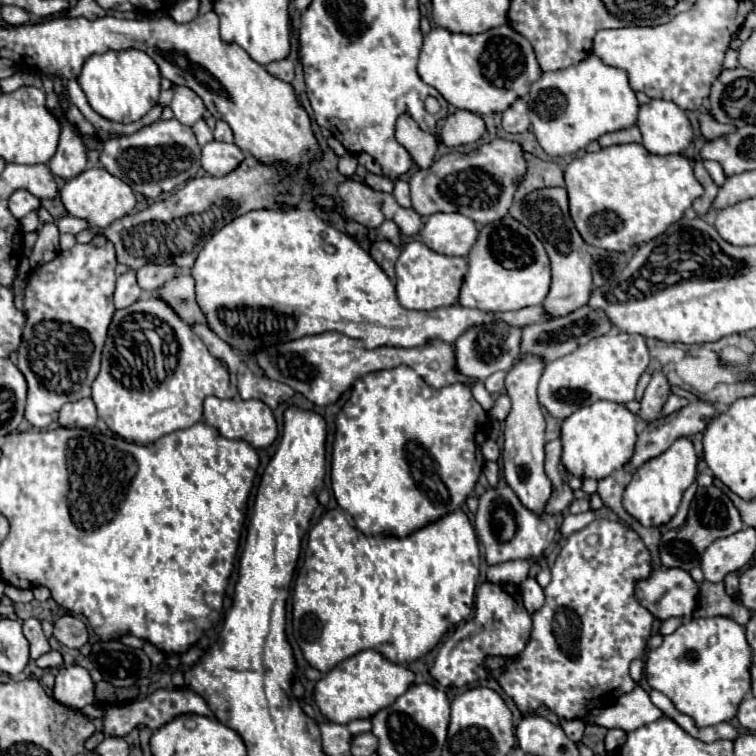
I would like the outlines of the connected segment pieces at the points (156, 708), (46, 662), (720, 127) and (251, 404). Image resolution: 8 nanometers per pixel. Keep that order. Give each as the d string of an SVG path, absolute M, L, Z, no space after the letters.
M177 688L177 690L157 690L151 696L139 700L139 702L129 702L129 704L121 704L121 706L103 706L105 716L103 716L103 724L105 724L105 734L107 736L125 736L129 734L137 724L145 724L151 730L161 728L163 724L171 722L173 718L181 716L181 714L201 714L201 716L213 716L213 712L209 710L207 702L193 694L189 688Z
M51 650L51 652L47 652L45 656L41 656L35 664L37 664L37 666L41 666L41 668L57 668L57 666L61 666L61 664L63 664L63 658L61 658L61 654L59 654L59 652Z
M705 112L699 114L699 128L701 128L701 134L703 134L707 140L713 140L713 138L717 138L717 136L721 136L721 134L727 134L729 130L735 130L733 126L725 126L725 124L715 122L713 116L709 116L709 114L705 114Z
M215 396L205 398L203 420L217 428L225 438L243 438L253 448L267 448L277 438L277 422L271 408L261 400L221 400Z

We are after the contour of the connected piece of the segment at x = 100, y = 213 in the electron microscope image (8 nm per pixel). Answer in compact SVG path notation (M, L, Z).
M103 168L83 170L79 176L67 180L67 184L61 188L59 196L61 196L61 202L71 216L85 218L91 226L97 226L97 228L107 228L113 220L123 218L125 214L129 214L135 208L133 190L125 182L121 182L119 178L111 176Z

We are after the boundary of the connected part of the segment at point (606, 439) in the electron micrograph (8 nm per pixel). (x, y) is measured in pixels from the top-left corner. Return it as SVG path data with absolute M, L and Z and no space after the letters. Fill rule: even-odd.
M599 400L591 406L579 408L569 418L563 420L561 462L567 468L567 472L577 478L603 480L631 460L635 442L637 442L637 416L629 412L623 404Z

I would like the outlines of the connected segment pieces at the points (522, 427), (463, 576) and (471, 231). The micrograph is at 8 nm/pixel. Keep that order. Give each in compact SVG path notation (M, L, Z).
M525 354L509 372L505 380L505 390L511 398L511 412L505 420L503 428L503 476L511 490L519 496L519 500L533 512L543 512L545 502L551 494L551 482L545 478L543 458L545 458L545 418L541 412L541 404L537 400L537 384L545 370L545 360L539 354Z
M341 508L325 512L309 532L307 562L297 572L293 590L293 636L303 658L323 674L361 650L375 650L393 664L403 660L411 664L435 648L451 626L469 616L479 580L479 562L479 542L463 510L455 510L407 538L365 536L347 524Z
M437 212L427 218L421 238L437 254L467 256L477 240L477 228L475 222L463 214Z

